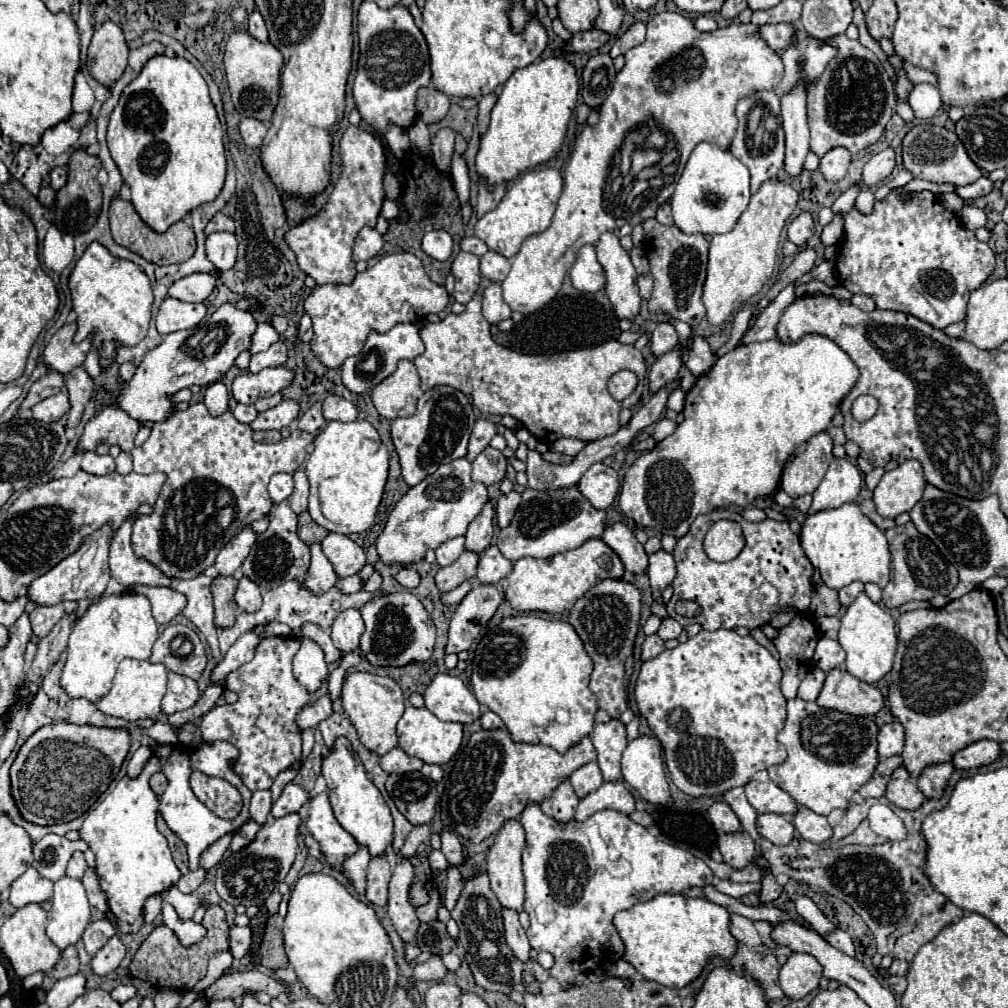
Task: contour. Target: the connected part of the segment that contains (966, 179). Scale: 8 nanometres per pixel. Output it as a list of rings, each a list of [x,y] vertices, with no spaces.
[[[921,123],[915,125],[903,139],[903,163],[905,169],[909,169],[915,177],[929,179],[935,183],[955,183],[955,185],[969,185],[975,183],[979,177],[983,177],[983,171],[969,159],[961,139],[947,131],[945,127]]]

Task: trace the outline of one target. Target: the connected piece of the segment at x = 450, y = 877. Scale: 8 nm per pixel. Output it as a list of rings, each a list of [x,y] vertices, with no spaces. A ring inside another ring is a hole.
[[[451,865],[447,869],[447,889],[445,889],[445,907],[447,907],[447,911],[453,911],[453,907],[457,905],[457,899],[463,891],[463,885],[465,885],[465,879],[463,879],[461,871]]]

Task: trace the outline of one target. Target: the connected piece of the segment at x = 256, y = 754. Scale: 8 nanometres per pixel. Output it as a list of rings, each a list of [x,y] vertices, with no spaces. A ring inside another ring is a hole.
[[[267,637],[257,647],[255,657],[241,665],[237,671],[229,673],[225,679],[227,689],[235,691],[239,695],[235,705],[215,705],[209,713],[205,713],[201,721],[201,735],[203,741],[217,741],[225,739],[233,743],[239,749],[239,761],[233,765],[233,771],[243,779],[243,783],[251,789],[269,789],[273,779],[279,771],[285,771],[301,757],[301,731],[295,725],[295,715],[309,703],[309,693],[305,687],[297,683],[297,679],[291,673],[291,659],[299,649],[299,639],[295,637]]]

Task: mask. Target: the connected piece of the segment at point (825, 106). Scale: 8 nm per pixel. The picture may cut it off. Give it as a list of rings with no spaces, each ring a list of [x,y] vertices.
[[[835,35],[835,37],[825,39],[825,43],[833,45],[837,49],[837,55],[829,61],[825,71],[815,81],[809,81],[807,119],[809,119],[809,129],[811,129],[811,151],[823,157],[829,149],[843,145],[855,155],[859,151],[865,151],[869,145],[875,145],[879,137],[883,135],[883,129],[895,111],[893,81],[889,73],[885,71],[883,63],[877,59],[877,55],[869,51],[867,47],[863,47],[859,41],[853,41],[847,35]]]

